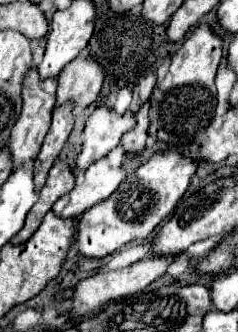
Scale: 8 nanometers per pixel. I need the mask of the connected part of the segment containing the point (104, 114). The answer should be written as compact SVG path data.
M97 107L93 115L87 119L85 125L85 137L81 145L81 153L75 159L77 169L85 171L89 165L93 165L97 159L103 159L109 151L113 151L121 137L131 131L135 125L135 115L125 113L117 115L113 109Z

